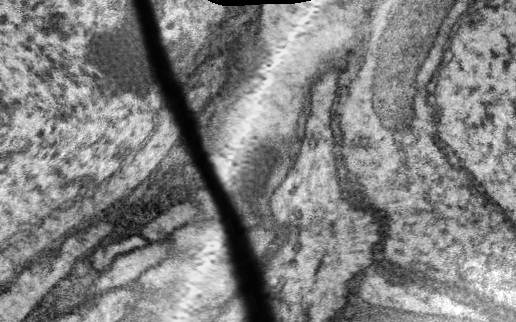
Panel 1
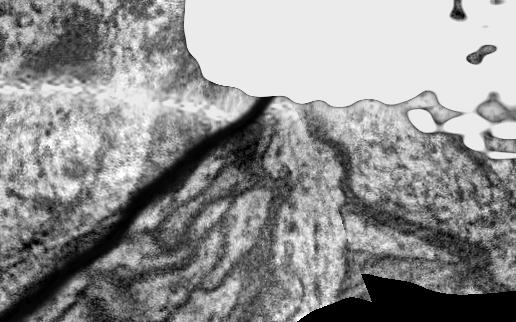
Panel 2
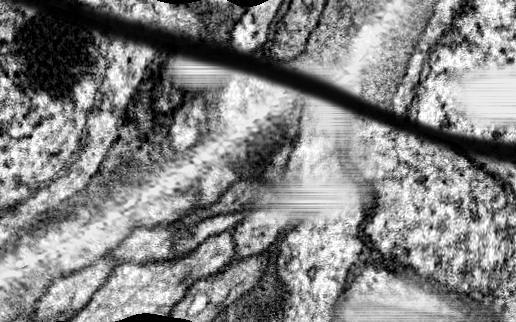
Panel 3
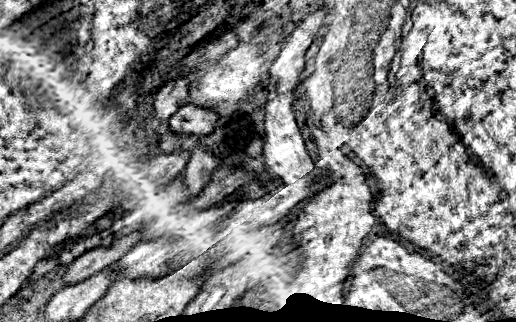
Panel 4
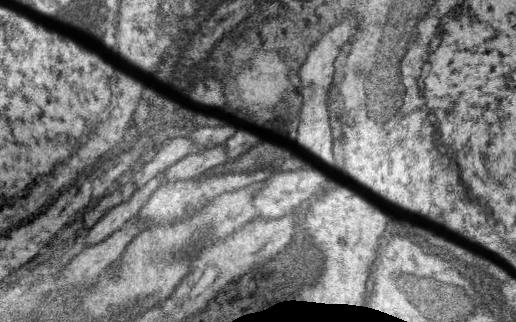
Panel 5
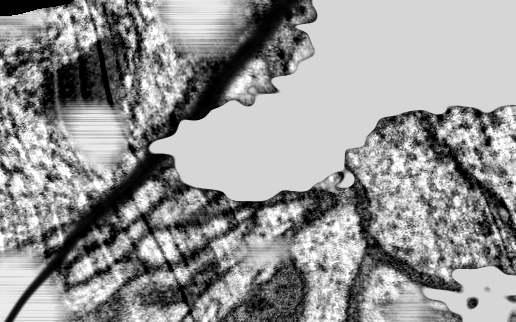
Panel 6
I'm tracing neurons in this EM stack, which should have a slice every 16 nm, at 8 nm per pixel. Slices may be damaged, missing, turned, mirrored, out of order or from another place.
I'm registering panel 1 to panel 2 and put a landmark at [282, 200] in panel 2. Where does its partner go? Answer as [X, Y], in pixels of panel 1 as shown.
[285, 241]

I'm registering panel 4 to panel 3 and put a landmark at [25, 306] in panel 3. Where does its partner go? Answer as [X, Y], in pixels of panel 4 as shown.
[25, 317]

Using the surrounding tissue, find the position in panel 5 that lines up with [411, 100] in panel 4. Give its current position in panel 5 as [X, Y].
[413, 128]

